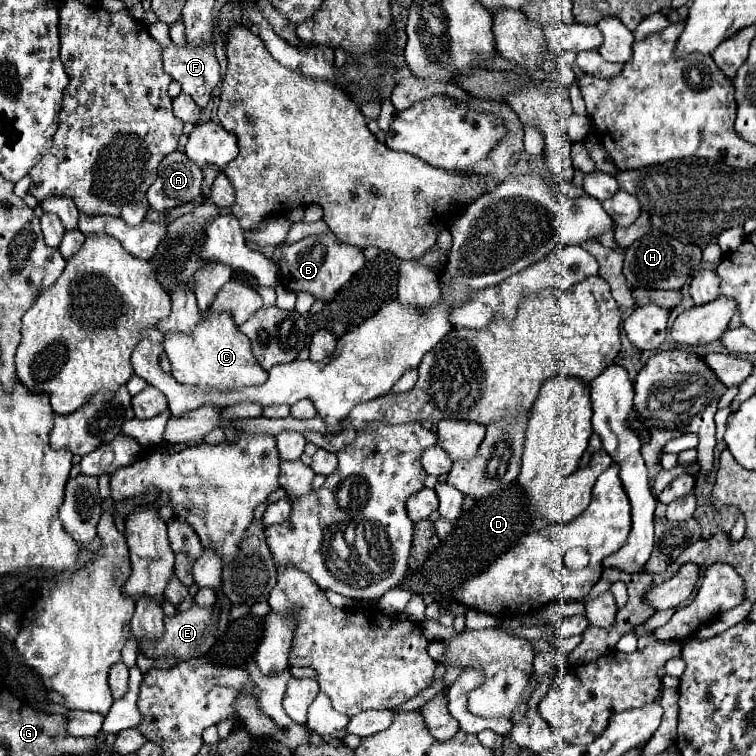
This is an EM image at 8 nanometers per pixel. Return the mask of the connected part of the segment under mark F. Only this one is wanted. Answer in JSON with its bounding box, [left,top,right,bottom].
[162,41,220,107]

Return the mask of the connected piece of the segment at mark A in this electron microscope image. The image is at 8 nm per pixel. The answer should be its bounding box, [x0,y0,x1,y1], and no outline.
[146,151,202,211]

